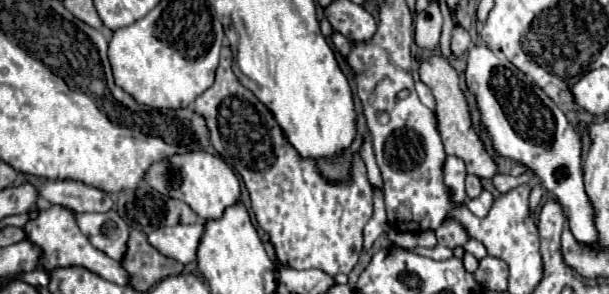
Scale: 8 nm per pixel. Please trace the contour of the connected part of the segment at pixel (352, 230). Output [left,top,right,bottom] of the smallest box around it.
[195,48,373,276]

